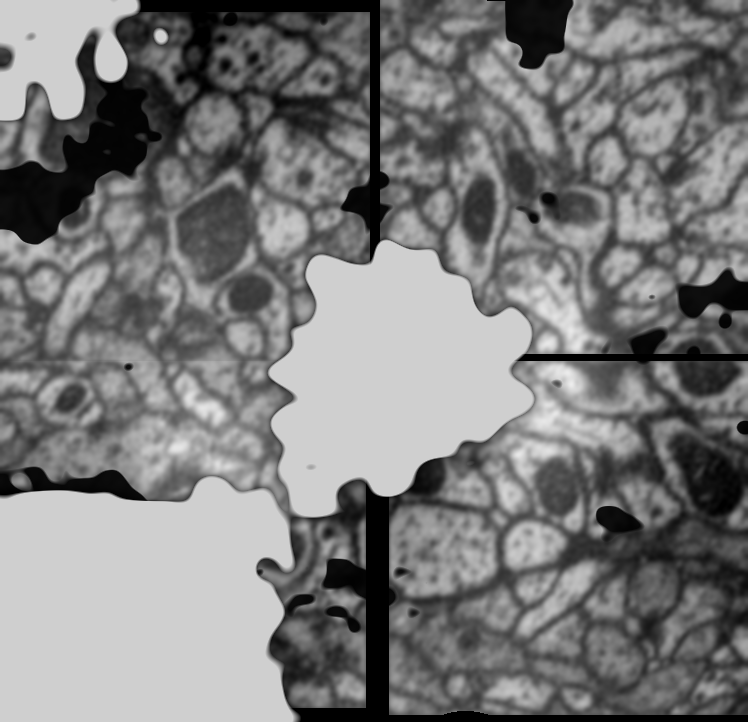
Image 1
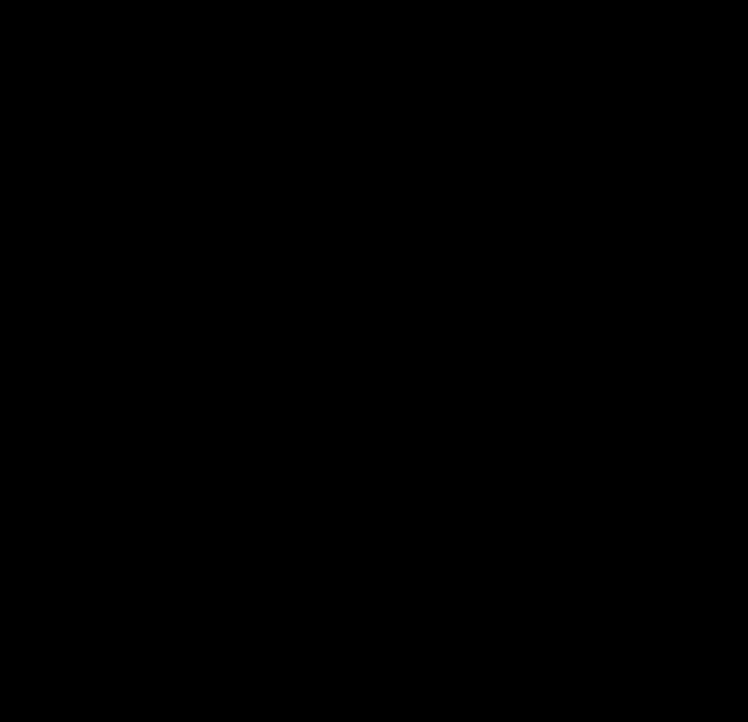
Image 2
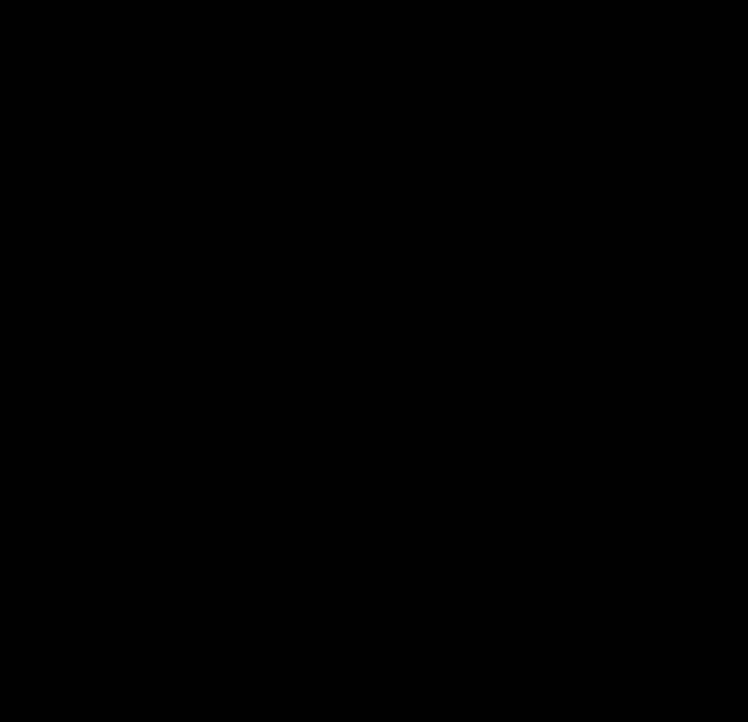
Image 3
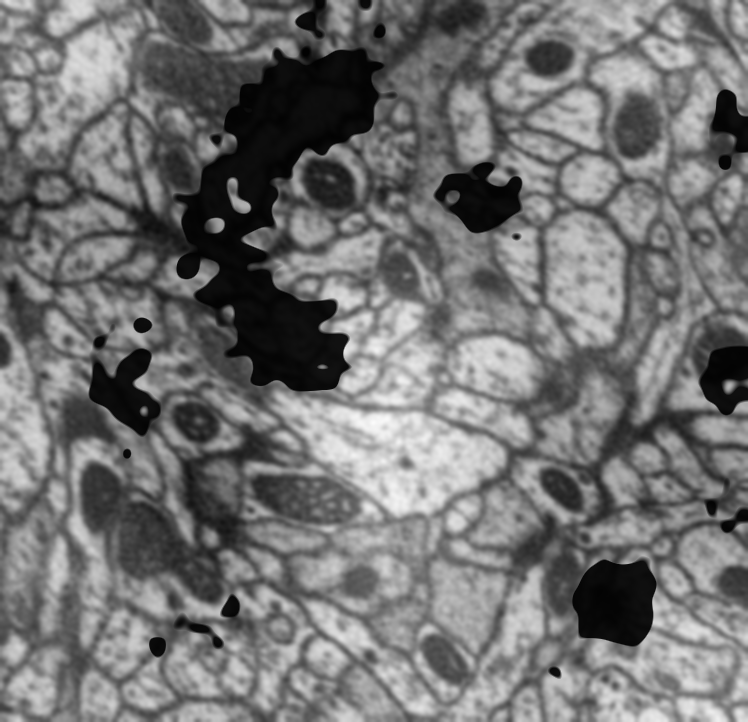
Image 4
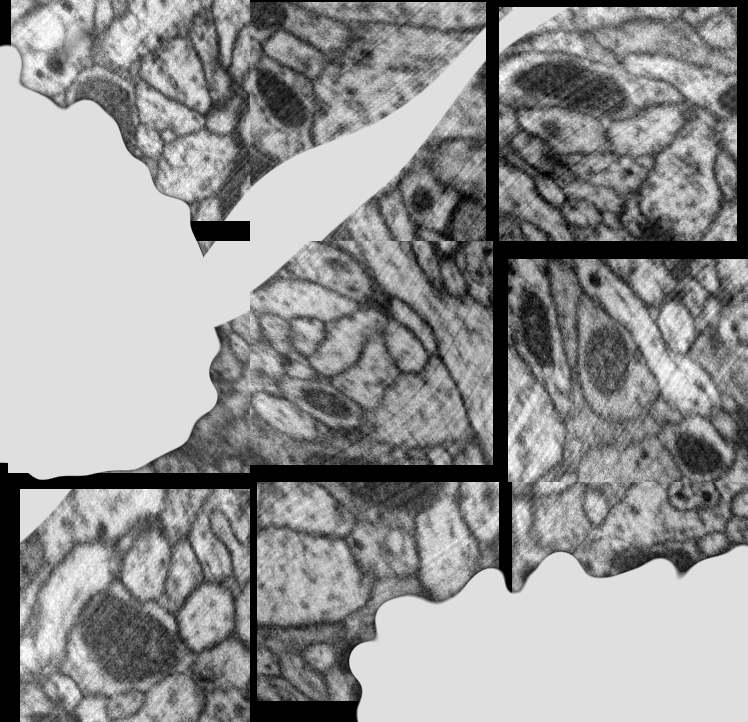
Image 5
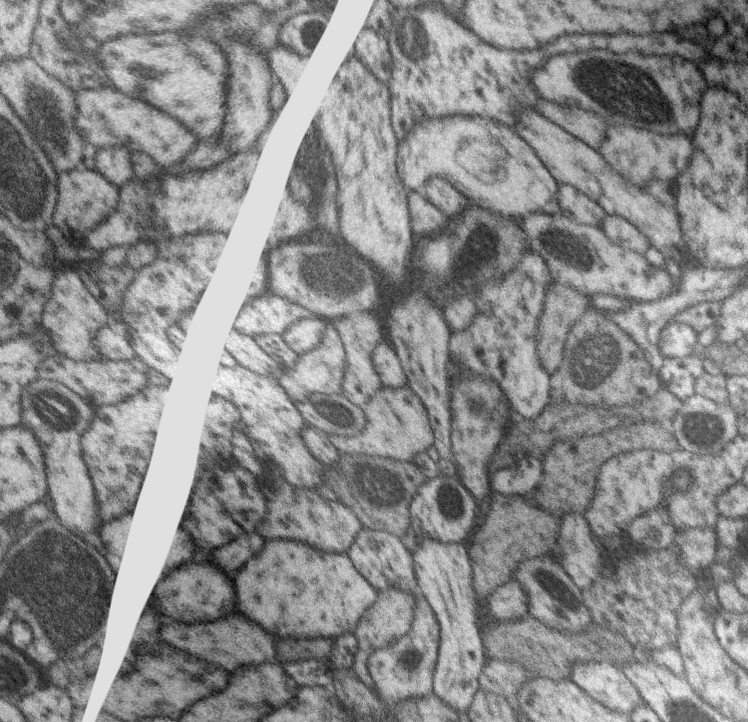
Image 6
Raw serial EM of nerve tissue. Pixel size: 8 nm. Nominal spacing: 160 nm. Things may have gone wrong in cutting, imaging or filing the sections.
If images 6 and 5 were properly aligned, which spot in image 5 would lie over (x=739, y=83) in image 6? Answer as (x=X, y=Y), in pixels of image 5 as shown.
(x=713, y=91)

